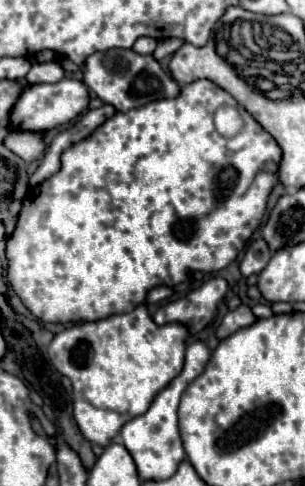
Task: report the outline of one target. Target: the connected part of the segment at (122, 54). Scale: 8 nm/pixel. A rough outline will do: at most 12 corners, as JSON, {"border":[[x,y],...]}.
{"border":[[117,48],[85,62],[83,82],[117,112],[181,86],[153,56]]}

